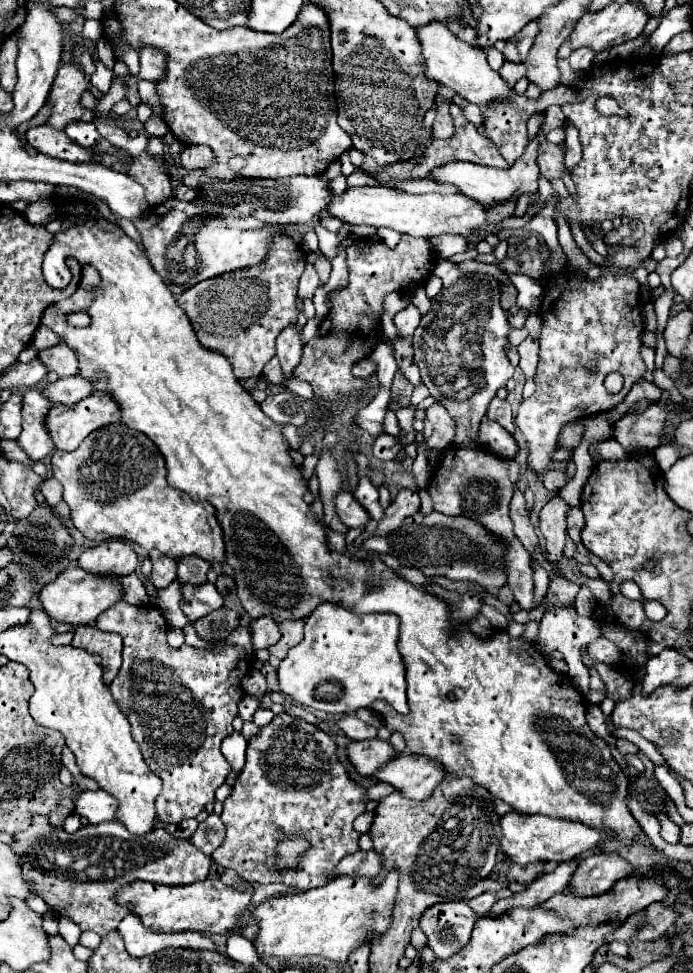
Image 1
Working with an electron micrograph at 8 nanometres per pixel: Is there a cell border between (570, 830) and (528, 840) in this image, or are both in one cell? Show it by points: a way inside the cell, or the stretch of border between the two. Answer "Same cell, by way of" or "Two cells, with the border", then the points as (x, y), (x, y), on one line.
Same cell, by way of (544, 831), (527, 831)

